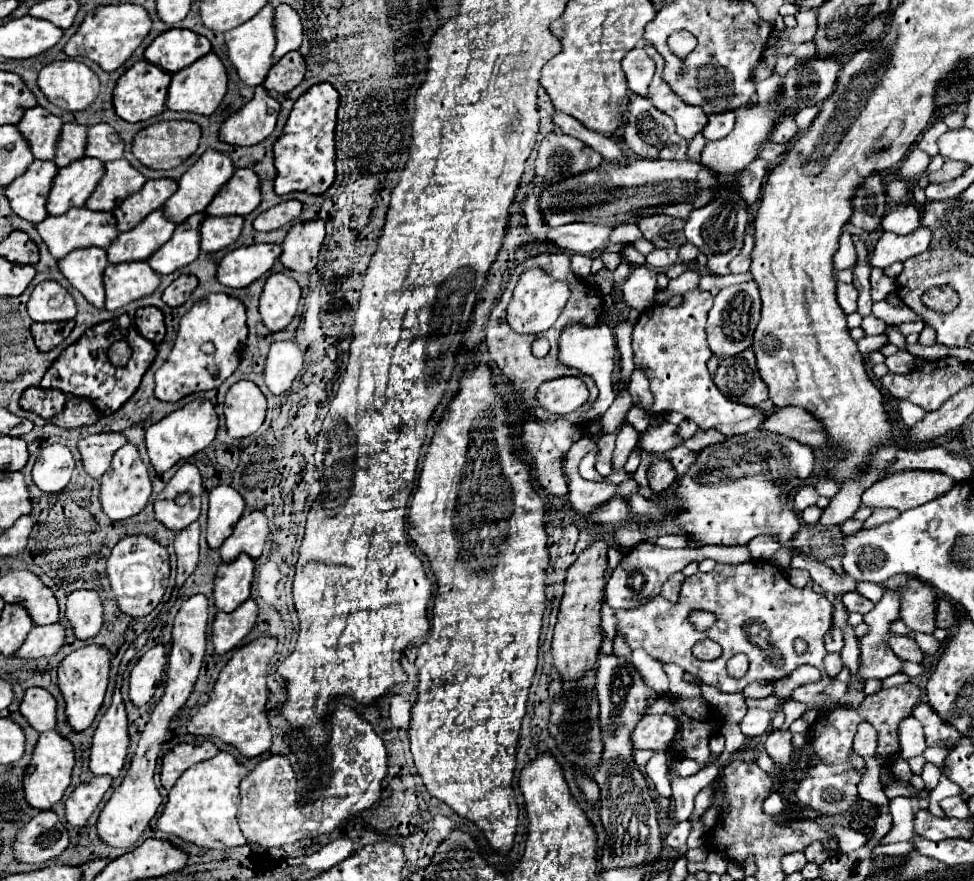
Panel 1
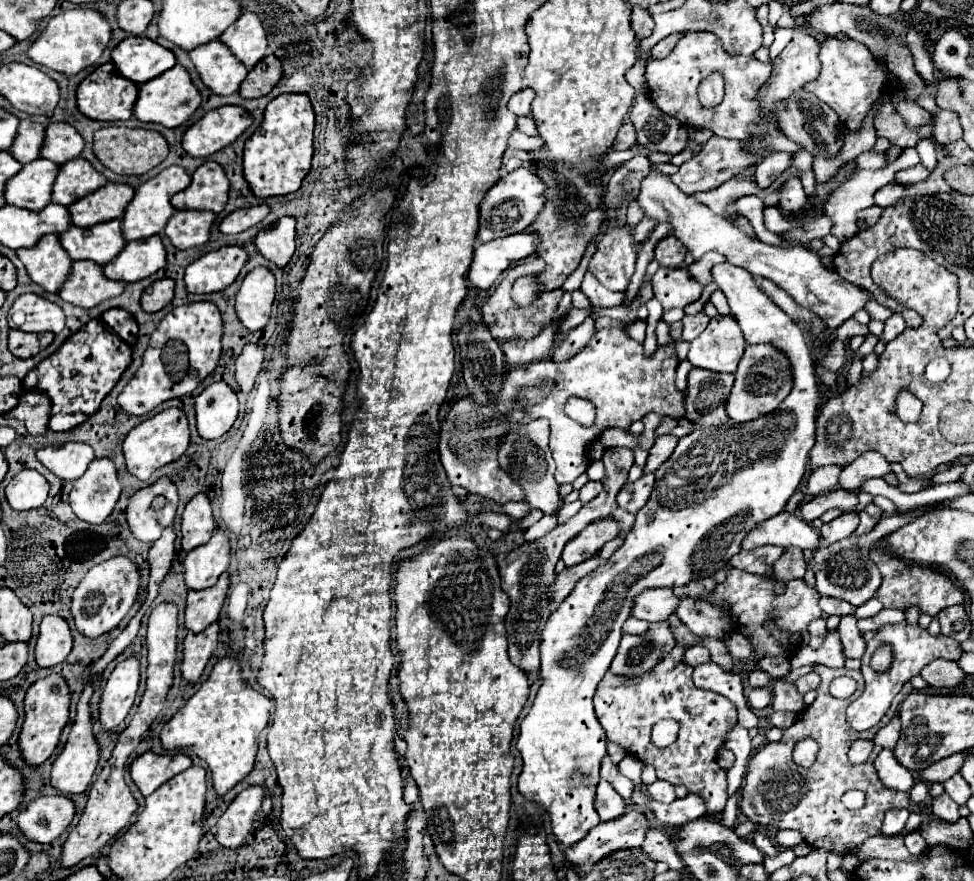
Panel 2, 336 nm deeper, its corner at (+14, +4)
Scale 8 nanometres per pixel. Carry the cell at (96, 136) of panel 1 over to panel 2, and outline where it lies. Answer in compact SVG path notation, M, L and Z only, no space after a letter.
M54 122L46 126L44 144L42 144L42 156L46 160L62 164L66 160L78 158L82 148L84 148L84 140L70 124Z

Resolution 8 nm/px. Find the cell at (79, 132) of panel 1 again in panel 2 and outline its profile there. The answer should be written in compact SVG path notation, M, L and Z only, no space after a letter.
M22 120L16 132L16 138L10 146L10 154L20 162L28 164L40 158L40 146L44 140L44 124Z

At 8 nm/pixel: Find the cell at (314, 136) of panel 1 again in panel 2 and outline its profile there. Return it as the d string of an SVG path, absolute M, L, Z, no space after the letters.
M280 94L264 110L260 128L244 146L244 178L258 198L270 198L296 192L310 170L312 160L314 110L306 94Z

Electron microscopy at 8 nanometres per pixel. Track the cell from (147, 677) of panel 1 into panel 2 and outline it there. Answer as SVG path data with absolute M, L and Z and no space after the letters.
M128 658L112 670L110 678L106 680L98 708L100 724L104 730L114 730L124 722L134 704L138 682L140 682L140 662L136 658Z

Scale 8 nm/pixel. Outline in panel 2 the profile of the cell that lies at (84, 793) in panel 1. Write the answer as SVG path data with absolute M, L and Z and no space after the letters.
M64 796L34 798L18 816L18 828L30 842L50 844L72 822L74 804Z

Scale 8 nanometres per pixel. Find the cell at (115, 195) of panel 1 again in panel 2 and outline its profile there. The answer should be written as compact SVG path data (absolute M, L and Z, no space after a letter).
M84 158L68 160L60 164L54 190L52 190L52 202L70 206L72 202L98 190L104 184L106 184L106 178L98 174L88 160Z

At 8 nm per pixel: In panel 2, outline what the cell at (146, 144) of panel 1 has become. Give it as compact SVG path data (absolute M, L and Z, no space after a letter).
M102 128L94 134L96 158L116 174L146 174L168 156L168 144L160 132L144 128Z

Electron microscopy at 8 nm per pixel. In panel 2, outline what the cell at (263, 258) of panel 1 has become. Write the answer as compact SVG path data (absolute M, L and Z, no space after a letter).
M224 246L208 252L186 268L184 284L192 294L208 294L228 288L246 264L248 254L240 246Z

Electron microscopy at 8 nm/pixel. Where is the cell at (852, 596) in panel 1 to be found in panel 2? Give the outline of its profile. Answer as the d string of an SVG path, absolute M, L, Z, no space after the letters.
M820 598L820 608L826 614L836 614L836 616L848 616L848 614L854 614L856 610L852 604L838 598Z

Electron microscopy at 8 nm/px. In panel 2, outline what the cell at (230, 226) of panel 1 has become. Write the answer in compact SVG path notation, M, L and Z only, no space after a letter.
M178 210L166 224L166 236L178 250L202 246L210 236L212 222L214 222L212 212Z

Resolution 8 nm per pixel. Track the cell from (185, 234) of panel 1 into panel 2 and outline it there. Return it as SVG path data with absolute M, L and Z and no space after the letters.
M160 236L126 242L122 252L102 266L104 276L110 280L136 282L148 278L166 264L166 252Z

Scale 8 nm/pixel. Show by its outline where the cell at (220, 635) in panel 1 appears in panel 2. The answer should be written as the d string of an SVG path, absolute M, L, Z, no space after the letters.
M218 622L208 626L202 634L192 634L184 638L184 656L182 656L182 680L198 682L214 648L218 644Z

